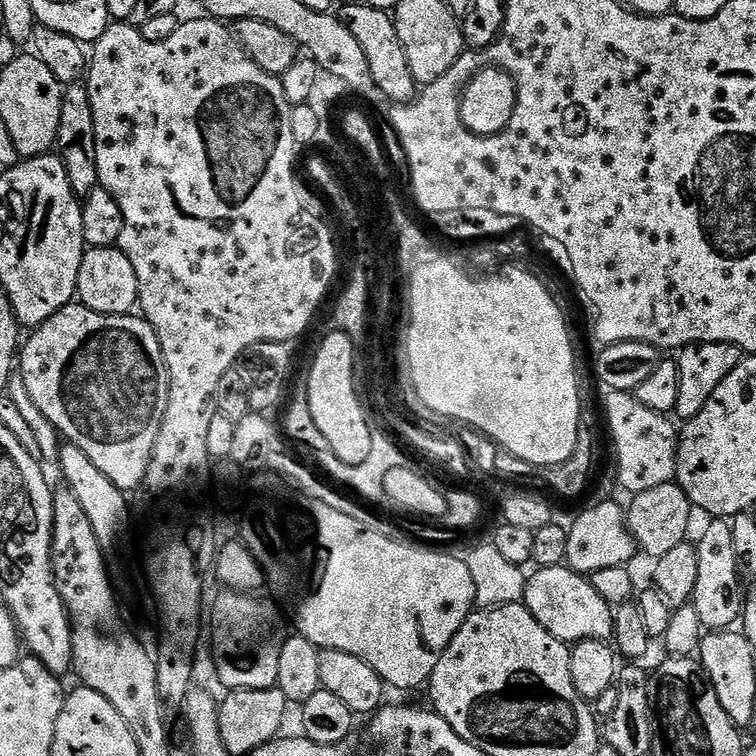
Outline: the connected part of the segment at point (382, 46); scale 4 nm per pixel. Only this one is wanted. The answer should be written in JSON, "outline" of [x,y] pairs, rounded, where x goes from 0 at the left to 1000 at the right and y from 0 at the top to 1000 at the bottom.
{"outline":[[[479,3],[460,5],[447,24],[474,50],[474,61],[479,61],[479,71],[484,71],[484,82],[489,87],[492,107],[497,110],[499,123],[509,127],[513,135],[540,135],[552,126],[553,112],[542,98],[542,87],[537,82],[537,66],[532,66],[532,56],[526,50],[522,25],[509,12],[484,8]]]}

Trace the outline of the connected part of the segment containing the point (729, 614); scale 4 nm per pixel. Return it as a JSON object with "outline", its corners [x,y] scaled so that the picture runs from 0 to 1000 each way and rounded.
{"outline":[[[958,685],[943,687],[935,708],[921,721],[923,769],[918,775],[914,803],[923,807],[923,817],[933,832],[967,832],[980,819],[987,787],[985,775],[979,774],[981,755],[975,741],[967,692]]]}

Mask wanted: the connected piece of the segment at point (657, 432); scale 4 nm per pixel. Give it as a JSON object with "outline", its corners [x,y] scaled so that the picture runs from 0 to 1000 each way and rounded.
{"outline":[[[806,517],[802,522],[802,548],[812,579],[821,643],[837,656],[890,639],[898,593],[897,566],[885,557],[888,554],[882,549],[851,537],[837,520]]]}

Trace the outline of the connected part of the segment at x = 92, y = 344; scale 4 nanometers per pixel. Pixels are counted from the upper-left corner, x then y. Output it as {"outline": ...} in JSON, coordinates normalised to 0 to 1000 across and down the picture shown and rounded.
{"outline":[[[104,399],[90,402],[30,451],[24,497],[45,526],[45,537],[66,553],[91,589],[108,595],[135,627],[165,653],[189,642],[204,585],[222,541],[222,485],[209,442],[185,415],[142,418]]]}

